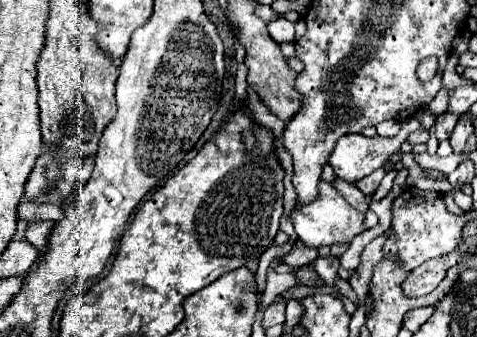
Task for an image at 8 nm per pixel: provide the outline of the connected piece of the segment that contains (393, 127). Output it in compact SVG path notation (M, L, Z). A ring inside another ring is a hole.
M387 120L376 126L376 132L382 137L391 137L396 135L400 129L400 122L396 120Z

